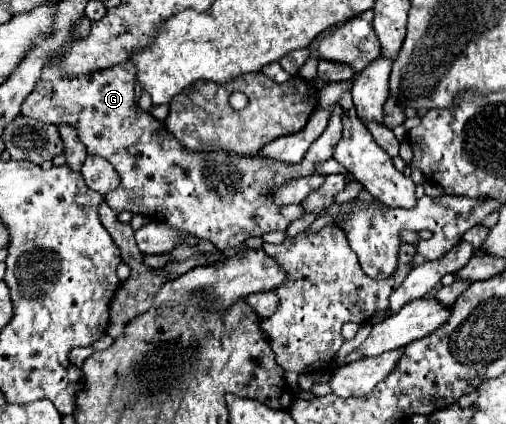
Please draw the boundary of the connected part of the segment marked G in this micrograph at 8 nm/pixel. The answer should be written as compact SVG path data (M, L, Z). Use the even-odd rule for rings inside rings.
M56 52L42 68L36 88L22 104L22 114L46 124L72 124L78 128L78 136L88 154L102 156L114 166L120 176L120 186L104 196L114 212L128 210L156 222L168 222L200 240L210 240L224 254L240 248L248 238L266 232L286 232L290 222L302 218L306 210L300 206L274 208L266 192L294 176L314 174L314 164L328 160L334 144L342 138L342 106L336 104L326 130L310 146L298 168L286 168L286 164L262 164L262 160L254 160L254 156L184 152L184 148L180 148L180 144L164 130L162 122L140 112L136 106L134 64L122 62L114 68L106 68L106 72L94 72L94 76L58 80L54 68L50 68L58 56L62 56L62 52Z

